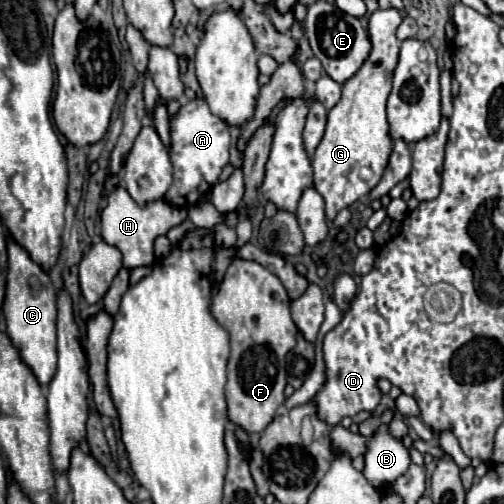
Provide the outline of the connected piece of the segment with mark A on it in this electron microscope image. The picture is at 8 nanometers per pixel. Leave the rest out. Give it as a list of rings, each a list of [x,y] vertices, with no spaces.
[[[192,98],[180,106],[178,114],[170,118],[170,160],[174,166],[174,182],[166,192],[164,200],[178,208],[190,208],[198,204],[198,200],[212,190],[222,168],[228,164],[228,148],[230,148],[230,132],[228,124],[212,114],[208,102],[200,98]]]

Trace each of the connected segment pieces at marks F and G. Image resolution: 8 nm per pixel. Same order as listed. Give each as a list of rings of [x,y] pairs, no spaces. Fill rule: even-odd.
[[[234,258],[218,294],[212,298],[214,318],[230,334],[226,402],[228,418],[242,430],[262,432],[284,402],[286,354],[296,346],[296,326],[290,318],[290,298],[276,274],[258,262]]]
[[[396,8],[376,10],[368,22],[368,38],[372,44],[370,56],[362,64],[362,68],[344,82],[340,102],[328,112],[328,124],[322,142],[316,148],[312,158],[314,168],[314,188],[322,194],[326,202],[326,220],[334,220],[336,214],[366,196],[380,180],[388,156],[390,156],[390,132],[386,118],[386,100],[392,90],[392,74],[398,64],[400,40],[396,38],[396,30],[402,22],[402,12]],[[368,166],[372,170],[370,180],[360,178],[360,168]]]

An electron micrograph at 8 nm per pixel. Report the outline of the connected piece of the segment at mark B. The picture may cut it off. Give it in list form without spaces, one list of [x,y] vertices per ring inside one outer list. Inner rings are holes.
[[[380,424],[368,438],[364,454],[362,474],[366,476],[370,486],[384,494],[402,474],[408,472],[410,464],[410,452],[402,444],[402,440],[390,434],[388,424]]]

